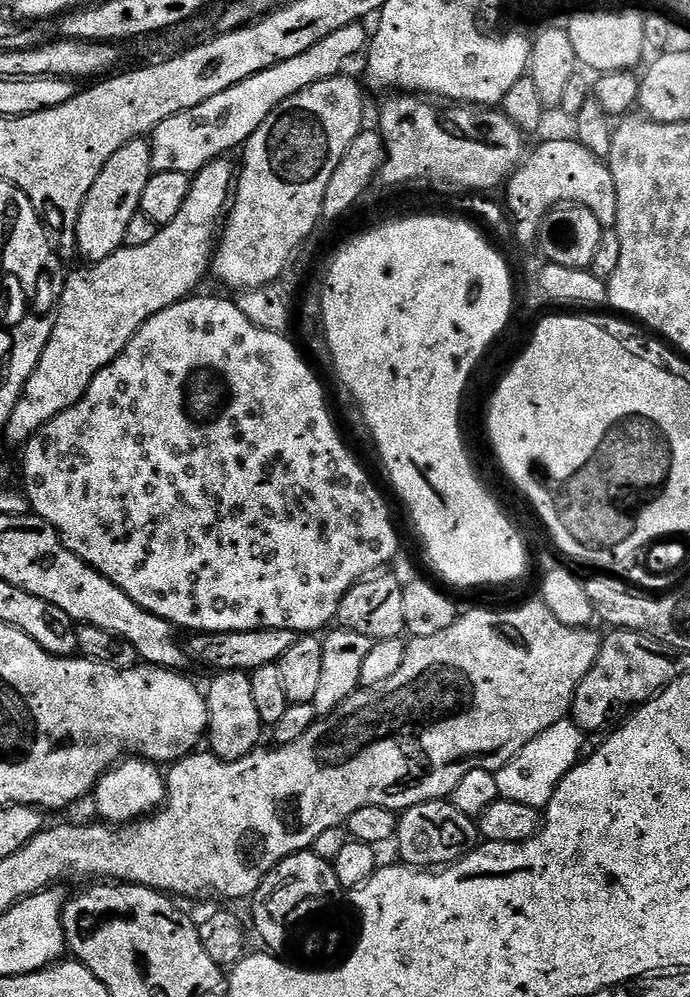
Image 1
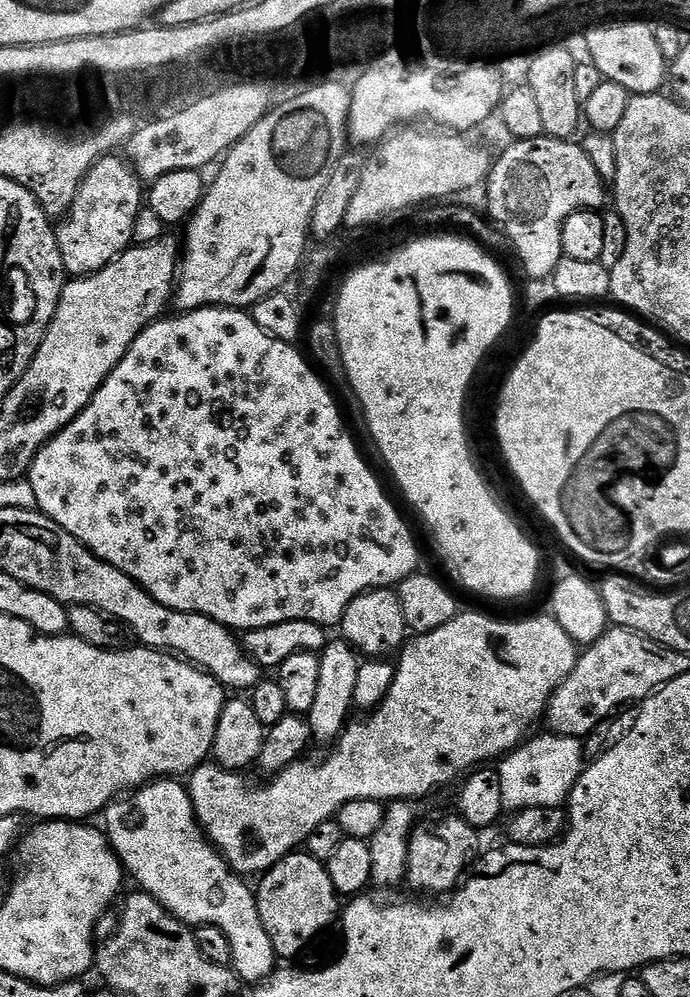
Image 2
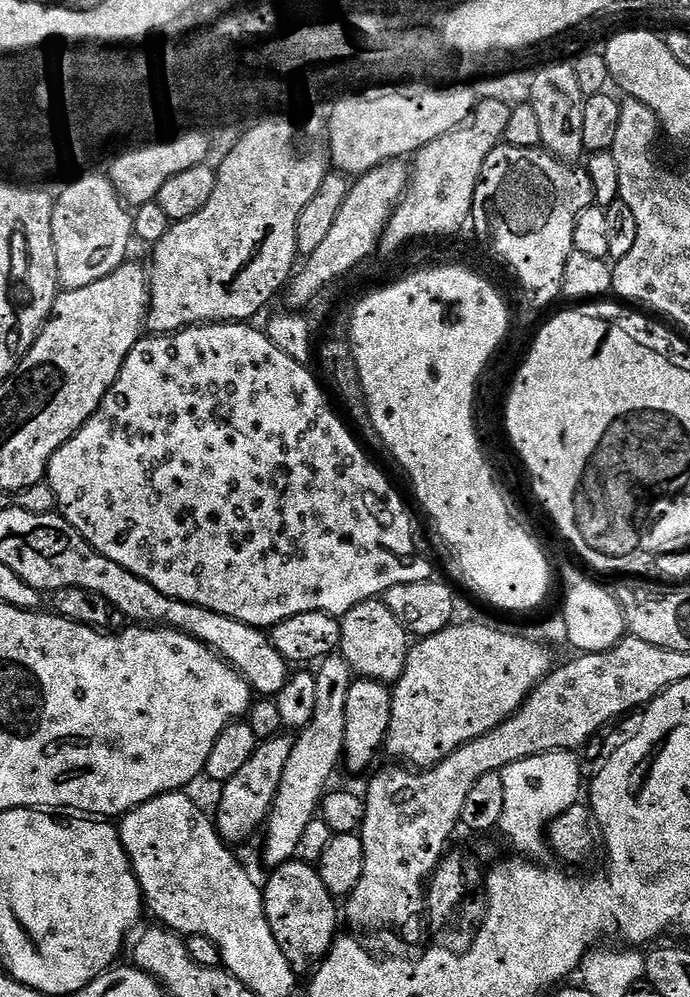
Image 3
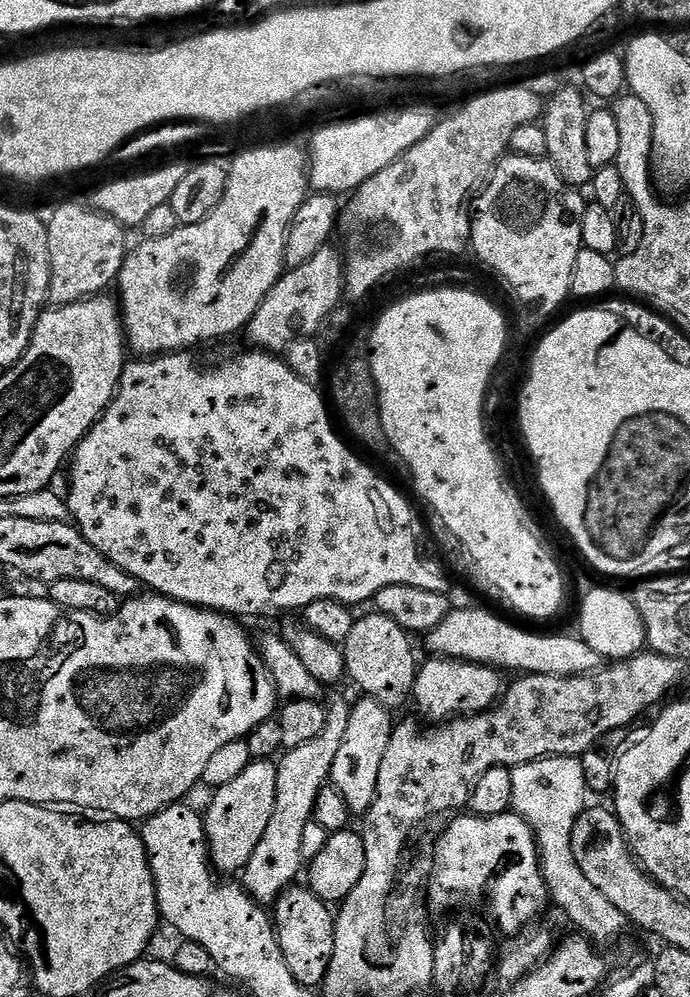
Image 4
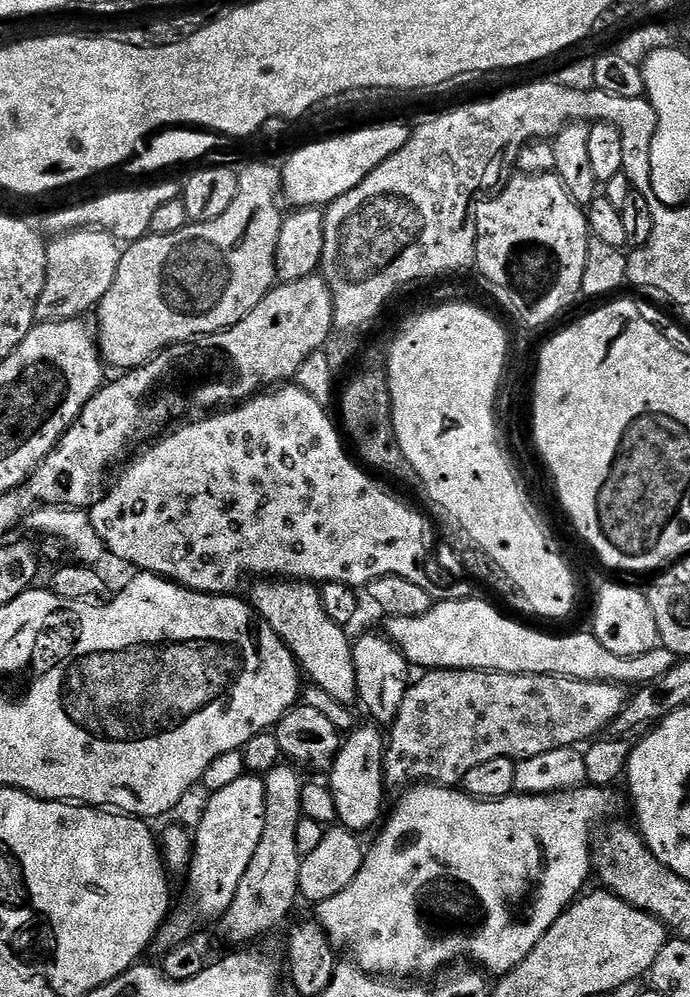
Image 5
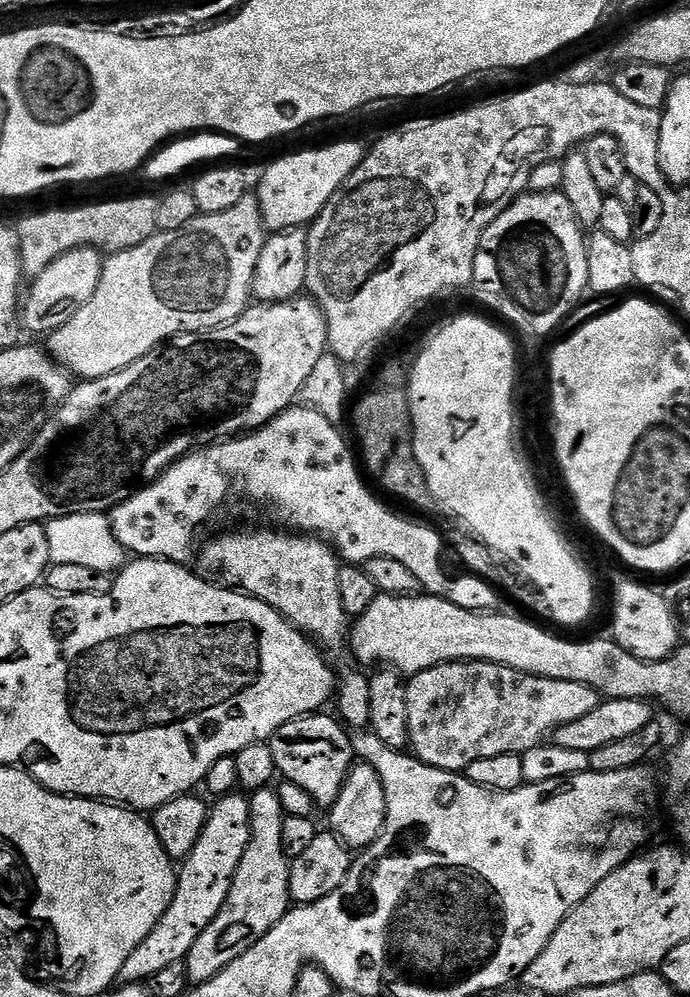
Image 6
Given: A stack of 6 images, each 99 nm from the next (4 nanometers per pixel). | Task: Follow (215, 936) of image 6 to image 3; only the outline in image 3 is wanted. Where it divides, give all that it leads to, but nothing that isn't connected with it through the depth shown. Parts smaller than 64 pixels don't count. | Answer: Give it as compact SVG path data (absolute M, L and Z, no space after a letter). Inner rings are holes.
M339 654L325 656L319 661L315 673L314 714L307 726L299 729L294 750L290 750L286 770L282 770L282 782L278 786L278 794L266 821L268 833L264 836L264 860L269 869L278 868L296 856L298 842L302 842L306 826L310 826L310 822L317 819L320 802L331 785L328 783L332 780L332 771L342 764L346 734L346 694L350 694L354 673Z

